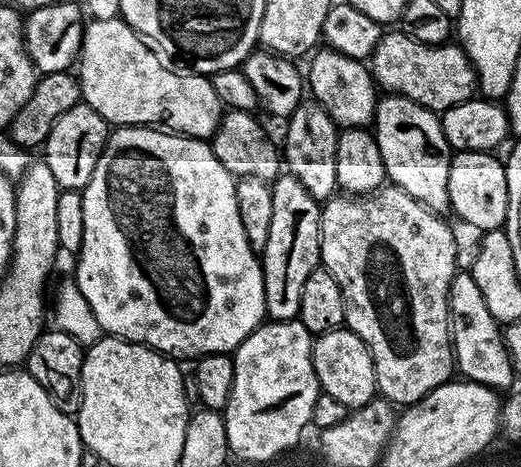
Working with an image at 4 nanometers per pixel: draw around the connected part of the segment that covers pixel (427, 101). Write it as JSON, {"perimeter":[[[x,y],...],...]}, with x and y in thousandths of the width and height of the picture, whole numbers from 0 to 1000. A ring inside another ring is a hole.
{"perimeter":[[[768,60],[754,73],[731,71],[710,126],[710,148],[714,169],[731,195],[785,210],[795,223],[839,240],[898,216],[916,191],[914,150],[885,99],[810,94]]]}

